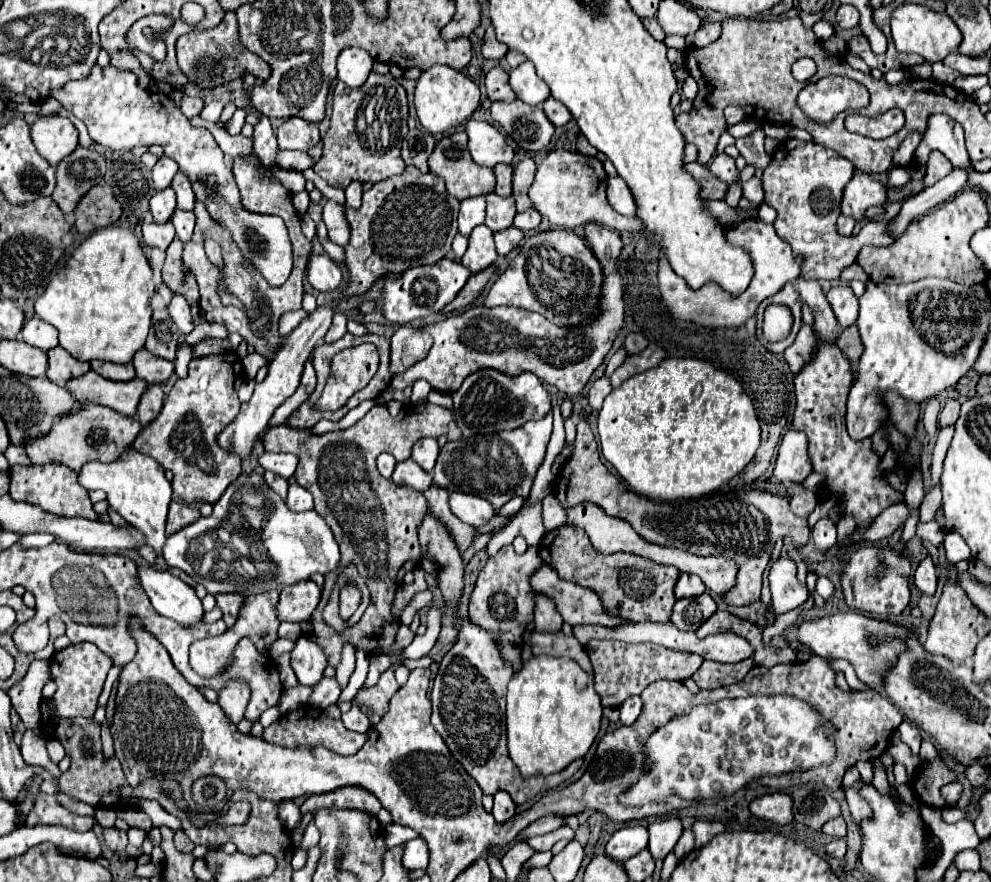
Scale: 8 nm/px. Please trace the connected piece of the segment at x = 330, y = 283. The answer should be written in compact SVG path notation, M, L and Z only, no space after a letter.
M317 255L309 259L309 271L307 271L307 279L309 283L317 289L317 291L335 291L337 287L341 287L343 283L343 271L341 267L331 261L327 255Z

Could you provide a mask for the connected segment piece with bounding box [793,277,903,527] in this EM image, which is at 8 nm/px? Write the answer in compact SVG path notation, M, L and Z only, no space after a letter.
M799 277L795 281L801 299L813 311L813 331L819 337L819 345L811 355L807 367L803 367L795 375L795 395L797 407L793 415L793 427L807 433L809 439L809 457L815 473L825 475L821 485L821 501L835 499L839 511L843 515L851 515L857 521L857 527L865 527L873 523L881 511L889 505L903 501L903 493L893 489L887 481L887 473L881 471L881 457L871 447L871 437L863 441L855 441L847 435L845 427L845 411L847 411L847 395L853 385L853 367L851 361L837 347L837 319L821 285L817 281L807 281Z

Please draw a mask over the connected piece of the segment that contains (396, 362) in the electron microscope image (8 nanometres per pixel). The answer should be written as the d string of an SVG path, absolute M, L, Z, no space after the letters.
M399 327L391 337L391 377L405 373L411 365L415 365L423 355L427 355L431 347L431 337L413 327Z

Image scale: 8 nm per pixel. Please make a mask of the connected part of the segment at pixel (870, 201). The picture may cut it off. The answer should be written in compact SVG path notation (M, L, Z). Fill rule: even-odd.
M855 171L855 177L843 191L841 213L853 217L855 221L865 219L865 211L871 205L885 205L887 203L887 189L879 181L871 179L867 173Z

